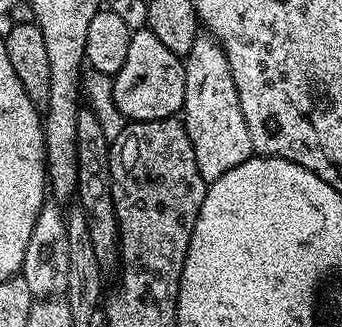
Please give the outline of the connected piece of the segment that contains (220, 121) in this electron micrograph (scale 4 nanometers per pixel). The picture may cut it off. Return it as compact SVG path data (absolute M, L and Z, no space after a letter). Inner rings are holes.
M208 33L198 34L195 45L191 45L191 53L183 57L183 62L185 65L183 122L187 129L187 137L191 137L191 145L195 149L195 165L199 165L199 173L204 177L206 184L211 184L219 177L223 177L223 173L235 169L235 165L243 165L243 161L247 161L254 154L251 133L247 133L247 121L239 105L235 77L231 77L231 65L227 65L227 53L223 53L217 40Z

